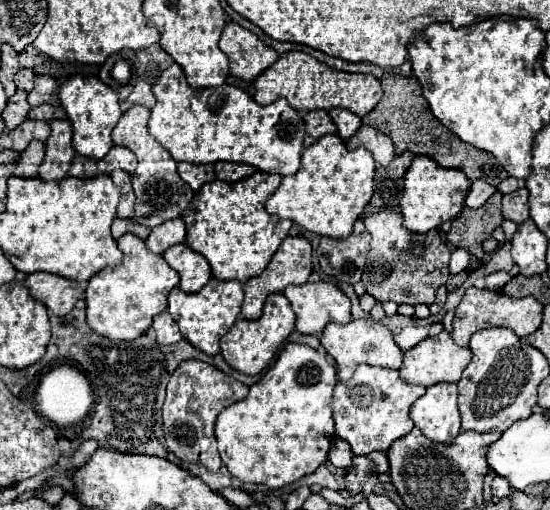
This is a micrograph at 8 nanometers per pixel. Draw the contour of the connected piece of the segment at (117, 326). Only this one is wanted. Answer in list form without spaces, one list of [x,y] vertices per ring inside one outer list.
[[[126,233],[118,239],[118,249],[124,253],[122,261],[118,267],[110,267],[108,271],[102,269],[100,273],[96,273],[90,281],[88,281],[88,287],[86,287],[86,321],[88,325],[98,331],[100,335],[106,335],[108,339],[114,339],[114,341],[134,341],[138,335],[144,335],[148,331],[148,327],[152,325],[152,319],[154,315],[162,313],[168,305],[168,293],[178,285],[180,277],[178,273],[164,261],[162,255],[156,255],[152,253],[146,243],[132,235],[132,233]]]

